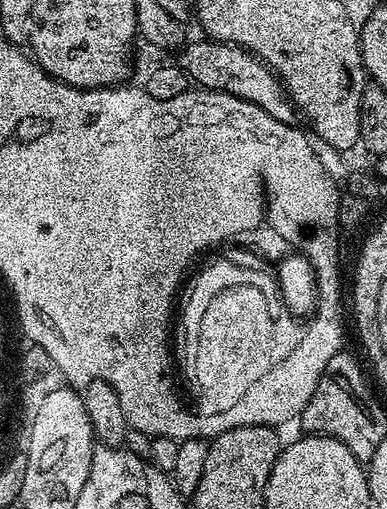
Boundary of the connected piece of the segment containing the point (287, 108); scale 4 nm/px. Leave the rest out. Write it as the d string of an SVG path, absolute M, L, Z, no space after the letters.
M212 38L200 39L190 39L179 52L180 68L194 85L211 92L226 92L235 98L251 102L271 114L271 118L284 124L298 123L297 107L289 99L284 84L274 76L272 68L268 68L256 54L240 48L238 44L224 44L221 40Z

